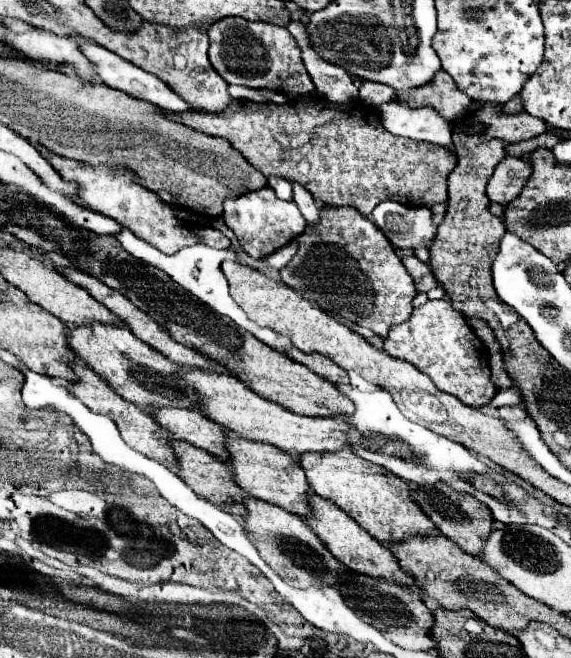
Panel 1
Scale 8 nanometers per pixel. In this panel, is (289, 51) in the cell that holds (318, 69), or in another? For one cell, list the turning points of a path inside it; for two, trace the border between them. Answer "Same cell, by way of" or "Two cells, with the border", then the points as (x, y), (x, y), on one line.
Two cells, with the border (285, 26), (299, 44), (305, 67), (316, 87), (315, 95)

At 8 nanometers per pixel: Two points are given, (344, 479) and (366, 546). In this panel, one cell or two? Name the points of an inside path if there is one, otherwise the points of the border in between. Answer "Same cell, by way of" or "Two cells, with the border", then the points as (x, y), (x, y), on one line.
Two cells, with the border (321, 497), (335, 503), (339, 509), (342, 509), (351, 519), (354, 519), (363, 527), (369, 535), (372, 535), (382, 544), (386, 544)

